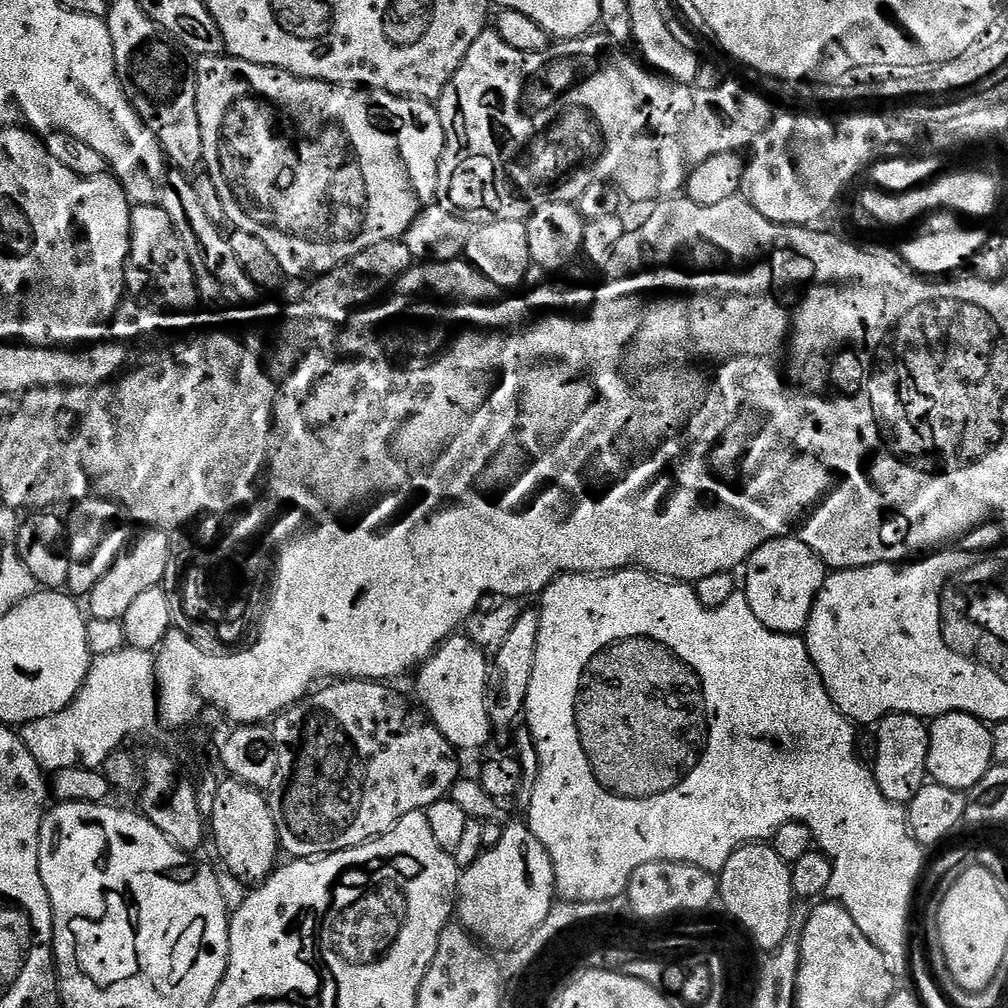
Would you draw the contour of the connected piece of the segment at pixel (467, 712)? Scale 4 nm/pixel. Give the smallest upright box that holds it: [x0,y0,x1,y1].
[415,634,494,750]

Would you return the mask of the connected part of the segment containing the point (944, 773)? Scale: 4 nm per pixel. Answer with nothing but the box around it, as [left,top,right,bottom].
[928,712,992,793]

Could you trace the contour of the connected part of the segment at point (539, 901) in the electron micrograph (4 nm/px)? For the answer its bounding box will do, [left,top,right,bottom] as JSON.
[455,823,557,949]

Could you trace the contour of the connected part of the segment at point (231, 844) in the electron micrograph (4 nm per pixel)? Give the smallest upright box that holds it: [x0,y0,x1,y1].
[210,778,281,882]

